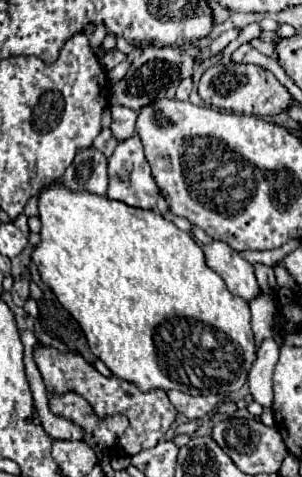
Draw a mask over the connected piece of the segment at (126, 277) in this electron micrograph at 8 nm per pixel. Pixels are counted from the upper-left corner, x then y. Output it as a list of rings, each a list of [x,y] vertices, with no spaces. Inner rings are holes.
[[[55,182],[49,186],[43,186],[39,190],[39,220],[41,220],[41,242],[39,246],[31,252],[31,260],[33,264],[39,268],[41,280],[53,290],[53,294],[57,296],[57,300],[61,302],[61,306],[79,322],[91,352],[105,362],[105,366],[117,376],[123,378],[127,382],[137,384],[143,392],[151,390],[151,388],[161,388],[161,390],[181,390],[193,396],[209,396],[209,394],[219,394],[219,392],[229,392],[229,390],[239,390],[245,380],[247,380],[247,372],[255,360],[255,340],[253,340],[253,330],[251,330],[251,314],[249,314],[249,304],[239,298],[233,296],[223,278],[213,272],[207,262],[205,262],[205,254],[199,248],[199,244],[183,230],[179,230],[173,222],[165,220],[159,212],[155,210],[143,210],[143,208],[133,208],[127,206],[119,200],[109,200],[107,196],[99,196],[99,194],[89,194],[87,190],[69,190],[63,182]]]

